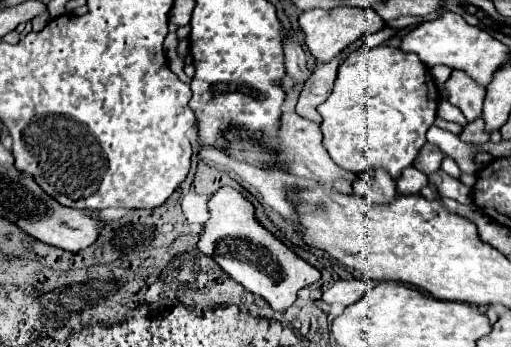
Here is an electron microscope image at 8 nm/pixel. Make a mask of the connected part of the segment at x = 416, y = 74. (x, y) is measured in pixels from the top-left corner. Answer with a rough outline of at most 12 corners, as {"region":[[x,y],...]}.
{"region":[[350,47],[318,105],[358,175],[414,163],[440,91],[418,55]]}

